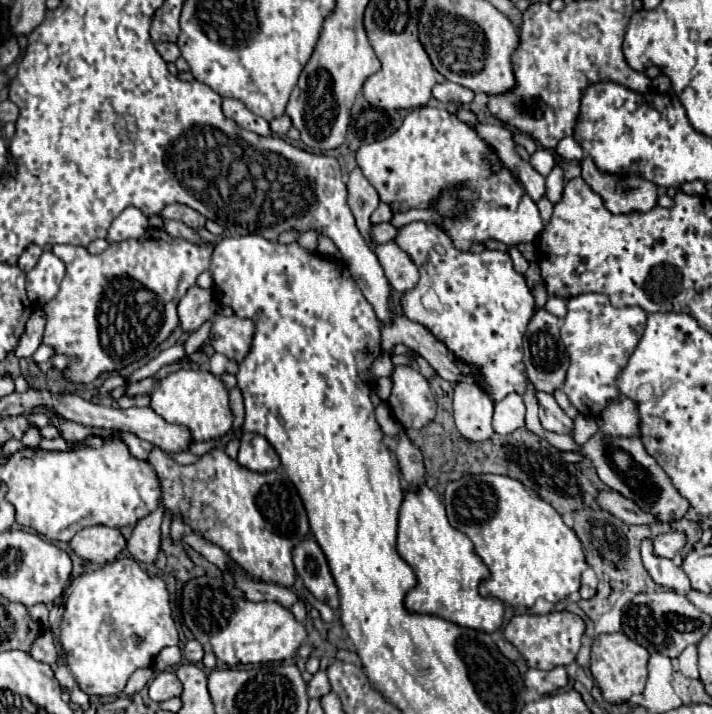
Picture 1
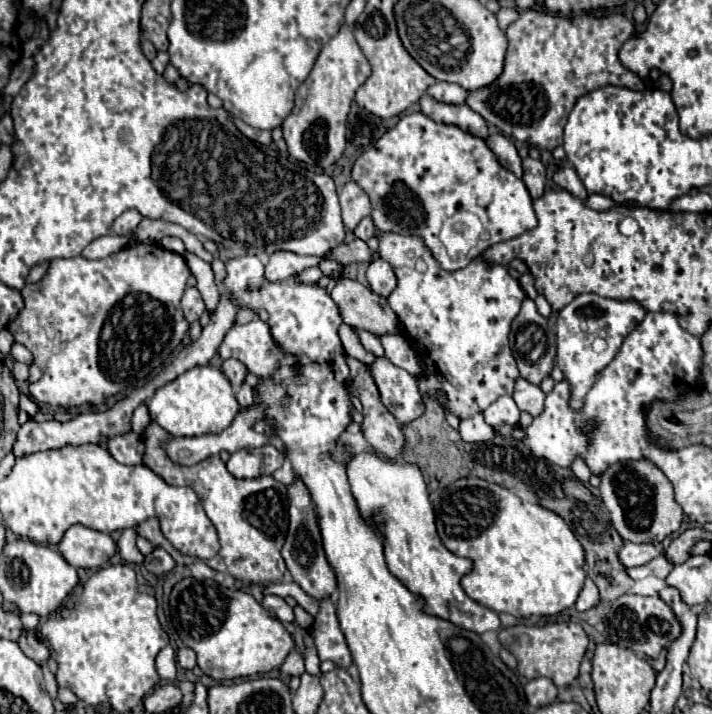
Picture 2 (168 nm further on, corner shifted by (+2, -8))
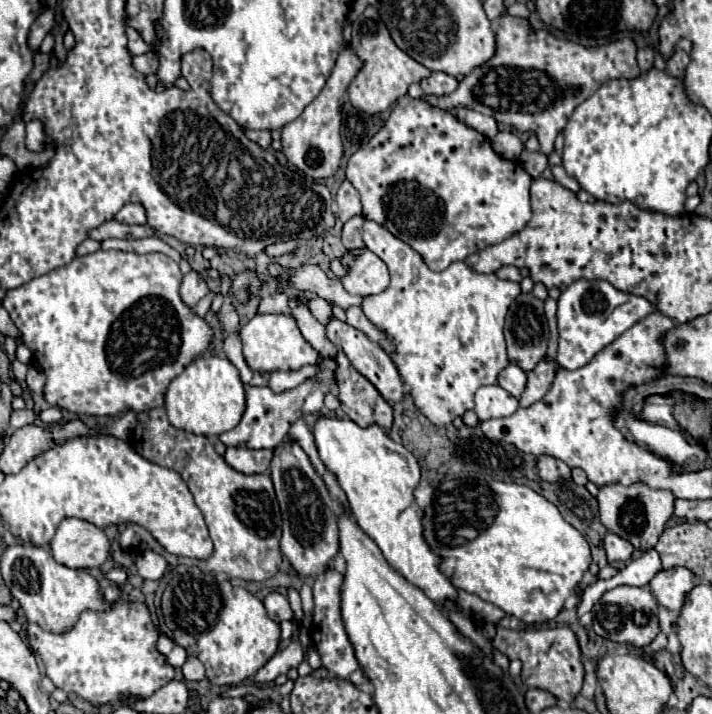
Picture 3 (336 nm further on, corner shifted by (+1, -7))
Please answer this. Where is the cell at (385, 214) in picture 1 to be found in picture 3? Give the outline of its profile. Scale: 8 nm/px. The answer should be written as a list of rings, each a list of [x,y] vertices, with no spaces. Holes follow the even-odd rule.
[[[351,217],[345,225],[343,225],[343,235],[341,235],[341,243],[345,245],[345,249],[361,249],[363,247],[363,239],[361,239],[361,225],[363,225],[363,217]]]

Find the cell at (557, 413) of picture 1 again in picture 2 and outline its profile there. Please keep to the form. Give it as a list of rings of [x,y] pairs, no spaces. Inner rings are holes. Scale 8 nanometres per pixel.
[[[518,378],[518,384],[516,384],[516,390],[514,390],[512,398],[516,400],[520,410],[524,410],[524,412],[528,412],[528,414],[532,414],[536,418],[544,410],[546,394],[540,390],[540,386],[534,386],[528,380]]]

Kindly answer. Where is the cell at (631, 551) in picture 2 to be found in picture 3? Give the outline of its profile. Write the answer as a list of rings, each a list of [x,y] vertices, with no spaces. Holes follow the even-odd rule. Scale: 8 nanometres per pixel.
[[[605,533],[603,547],[605,547],[609,563],[613,563],[613,561],[627,561],[633,555],[631,543],[627,543],[625,539],[617,537],[615,533]]]

